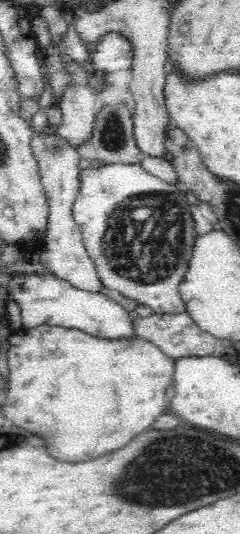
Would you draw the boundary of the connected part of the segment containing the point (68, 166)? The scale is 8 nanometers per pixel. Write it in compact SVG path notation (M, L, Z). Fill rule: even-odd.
M46 128L40 133L35 132L30 143L38 163L40 182L47 196L49 207L47 235L43 241L40 262L55 277L64 278L75 289L102 293L105 287L84 246L82 231L72 216L73 202L77 193L80 192L80 155L76 149L55 136L52 130Z

